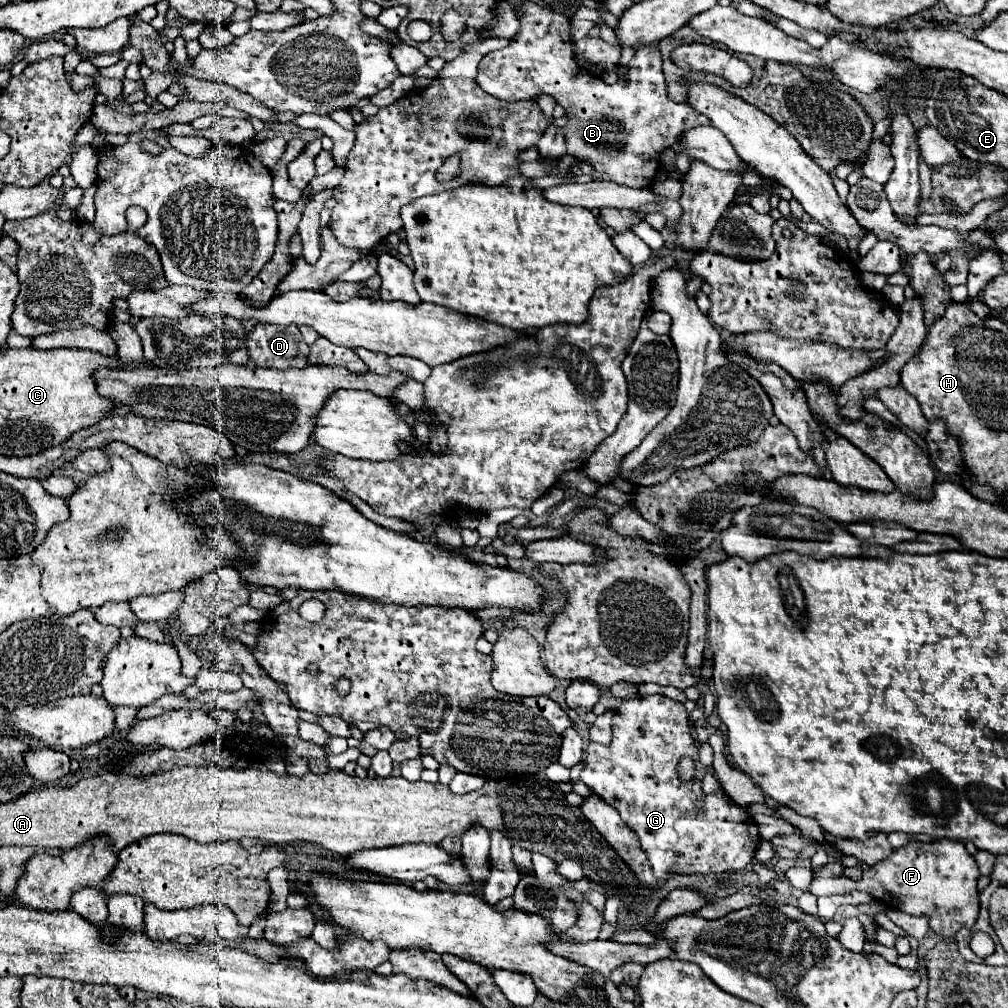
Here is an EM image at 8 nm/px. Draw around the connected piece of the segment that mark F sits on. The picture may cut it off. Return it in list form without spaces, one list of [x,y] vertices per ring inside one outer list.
[[[958,840],[934,842],[908,842],[896,848],[886,860],[880,860],[864,872],[860,880],[846,876],[840,878],[814,878],[808,892],[814,896],[850,894],[854,890],[870,894],[874,900],[886,902],[890,908],[920,916],[930,916],[930,928],[940,936],[954,936],[960,928],[972,928],[980,910],[976,880],[980,876],[978,864],[972,854]]]

